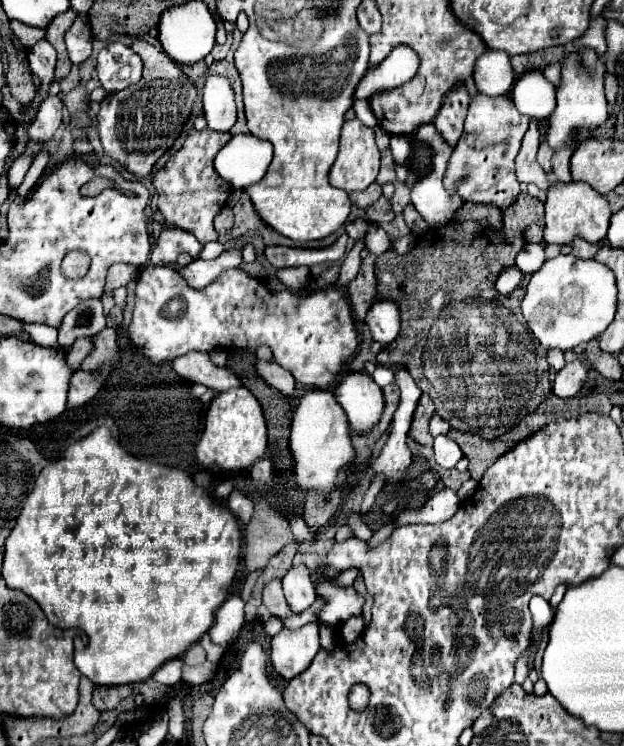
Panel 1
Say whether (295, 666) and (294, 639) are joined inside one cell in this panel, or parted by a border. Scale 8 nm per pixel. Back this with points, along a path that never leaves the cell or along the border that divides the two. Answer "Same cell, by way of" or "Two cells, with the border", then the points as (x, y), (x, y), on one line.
Same cell, by way of (296, 653)

